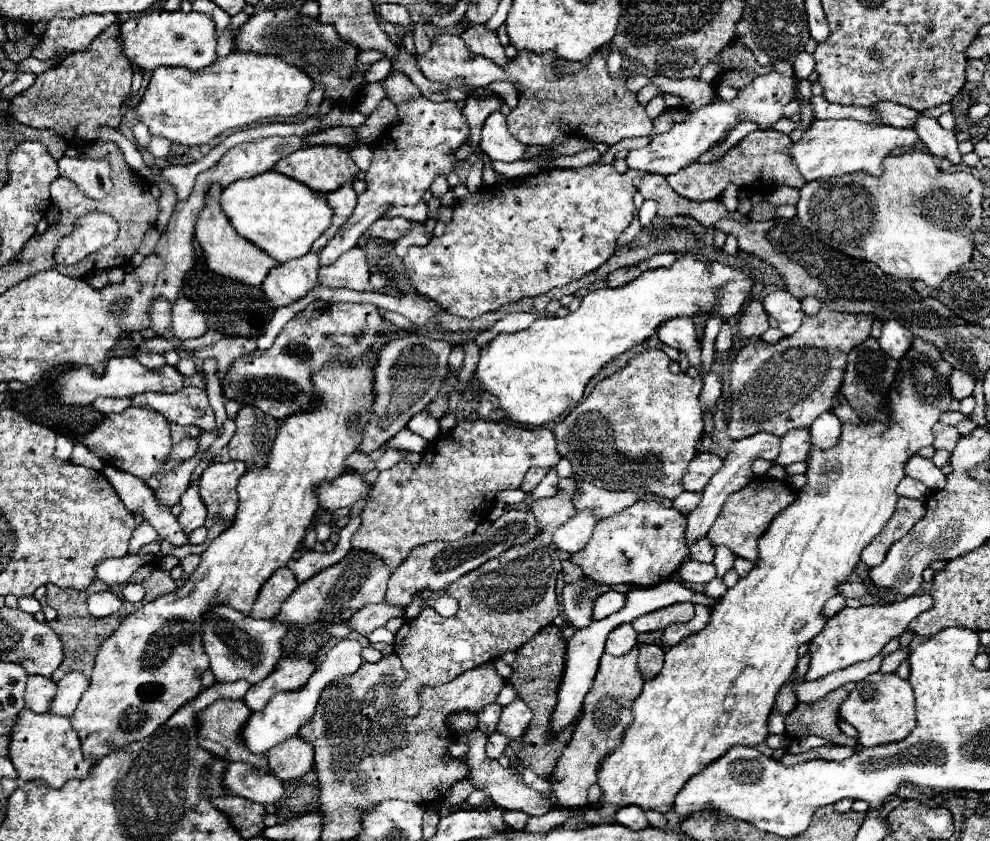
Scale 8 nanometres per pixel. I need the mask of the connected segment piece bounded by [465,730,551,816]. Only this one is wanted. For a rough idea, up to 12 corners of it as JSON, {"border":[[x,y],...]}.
{"border":[[467,734],[469,782],[495,806],[543,816],[551,800],[517,770],[485,754],[487,736]]}

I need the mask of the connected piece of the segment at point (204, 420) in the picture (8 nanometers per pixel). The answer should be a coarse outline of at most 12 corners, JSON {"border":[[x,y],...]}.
{"border":[[189,386],[177,394],[141,394],[169,422],[217,430],[207,392]]}

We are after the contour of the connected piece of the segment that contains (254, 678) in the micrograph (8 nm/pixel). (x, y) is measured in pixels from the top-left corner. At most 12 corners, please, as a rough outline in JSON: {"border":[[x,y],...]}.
{"border":[[215,606],[203,646],[217,682],[267,678],[287,628]]}

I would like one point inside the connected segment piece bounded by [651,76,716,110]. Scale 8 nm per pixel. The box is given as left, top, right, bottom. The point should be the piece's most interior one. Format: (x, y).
(695, 93)

